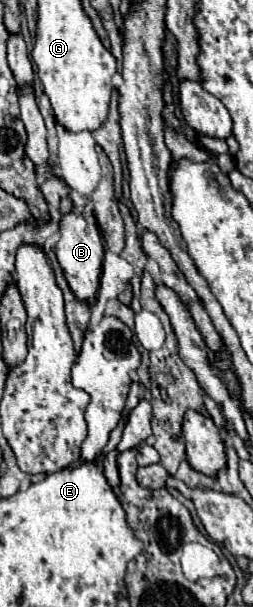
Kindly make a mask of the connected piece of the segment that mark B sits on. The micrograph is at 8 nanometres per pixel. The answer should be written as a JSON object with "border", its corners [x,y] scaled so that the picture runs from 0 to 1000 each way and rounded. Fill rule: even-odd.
{"border":[[[328,351],[249,354],[241,394],[217,410],[225,410],[225,430],[257,450],[257,460],[273,466],[273,476],[289,479],[289,486],[304,493],[368,502],[383,496],[391,456],[399,456],[399,440],[407,440],[407,390],[383,377],[383,367],[368,361],[336,361]]]}

